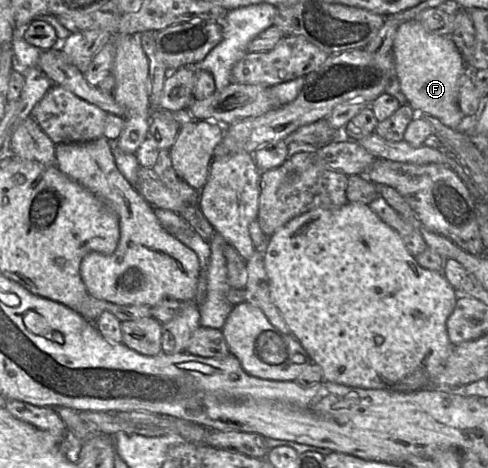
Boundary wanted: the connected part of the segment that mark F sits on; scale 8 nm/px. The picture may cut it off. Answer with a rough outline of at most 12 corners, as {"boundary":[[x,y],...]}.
{"boundary":[[402,22],[392,57],[415,111],[457,128],[459,78],[451,36]]}

